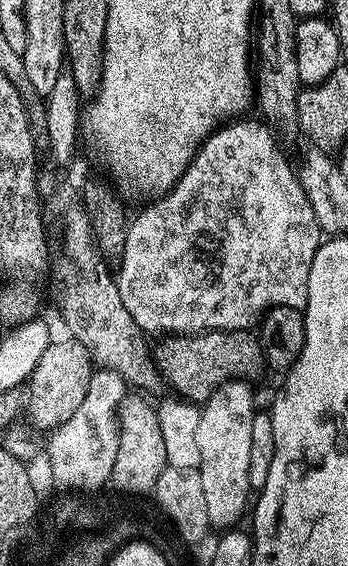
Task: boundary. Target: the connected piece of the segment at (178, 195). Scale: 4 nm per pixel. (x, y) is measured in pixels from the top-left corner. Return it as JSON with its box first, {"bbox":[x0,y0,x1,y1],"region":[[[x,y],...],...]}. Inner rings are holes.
{"bbox":[117,118,324,334],"region":[[[238,118],[210,133],[202,147],[194,155],[194,161],[188,166],[174,187],[164,196],[157,197],[138,217],[129,221],[126,230],[126,241],[122,258],[117,265],[117,284],[120,299],[125,309],[135,319],[136,326],[143,333],[157,334],[197,334],[200,332],[236,332],[249,329],[259,323],[260,317],[270,308],[284,306],[285,308],[305,309],[308,298],[308,270],[312,270],[312,258],[316,258],[316,250],[324,239],[322,228],[316,222],[316,214],[312,214],[312,206],[304,194],[298,181],[297,171],[286,161],[284,153],[278,149],[274,136],[270,133],[271,125],[258,120]]]}

